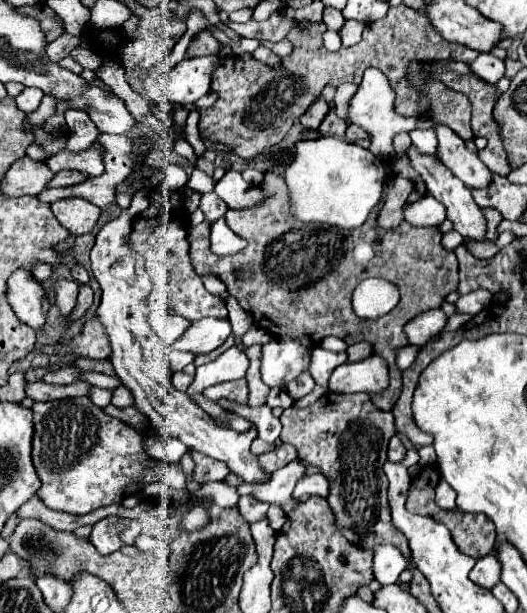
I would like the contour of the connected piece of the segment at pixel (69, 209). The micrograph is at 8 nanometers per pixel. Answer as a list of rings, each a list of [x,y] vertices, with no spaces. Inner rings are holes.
[[[63,199],[51,203],[51,211],[59,219],[59,223],[67,231],[71,231],[71,235],[89,233],[101,215],[101,209],[85,199]]]

